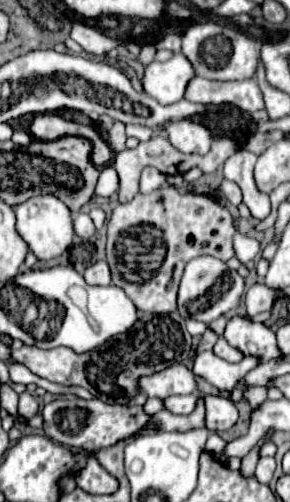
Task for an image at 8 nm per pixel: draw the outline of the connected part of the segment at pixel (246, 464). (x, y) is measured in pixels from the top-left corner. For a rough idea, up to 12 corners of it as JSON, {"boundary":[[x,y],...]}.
{"boundary":[[269,433],[259,441],[255,449],[249,455],[241,459],[241,475],[251,477],[253,475],[257,459],[259,459],[259,447],[269,437]]}

